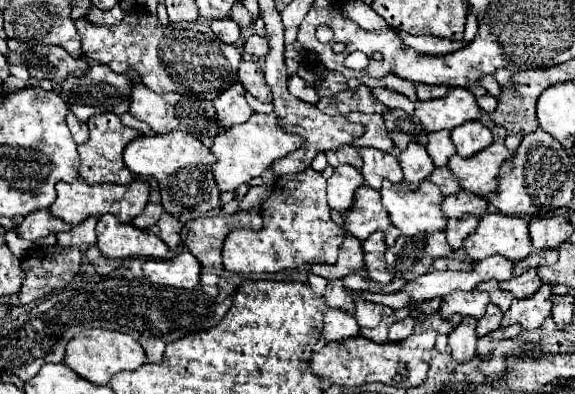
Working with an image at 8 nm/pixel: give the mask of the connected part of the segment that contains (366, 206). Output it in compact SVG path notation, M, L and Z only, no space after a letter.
M361 186L357 190L355 206L347 214L343 214L343 220L349 234L353 234L361 242L375 230L381 230L385 234L387 246L393 246L393 242L401 236L401 230L391 224L387 210L381 206L379 192L369 186Z

